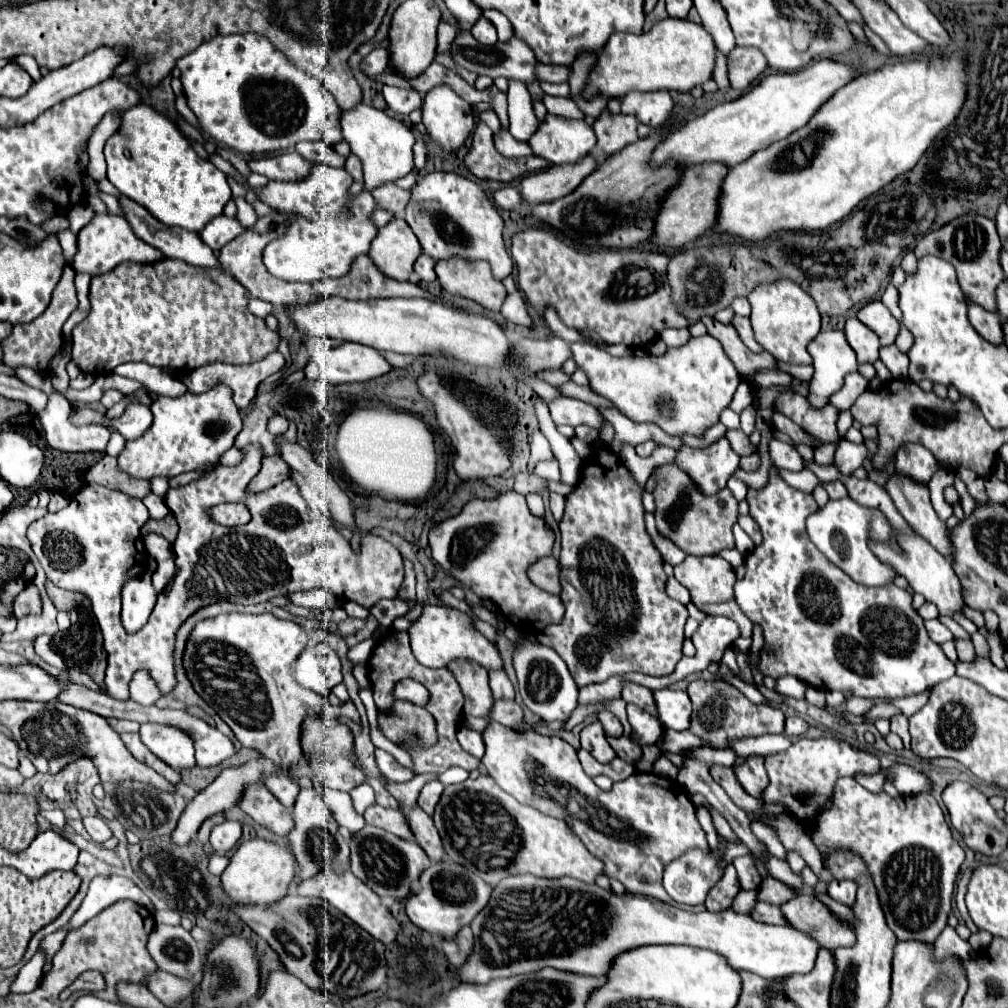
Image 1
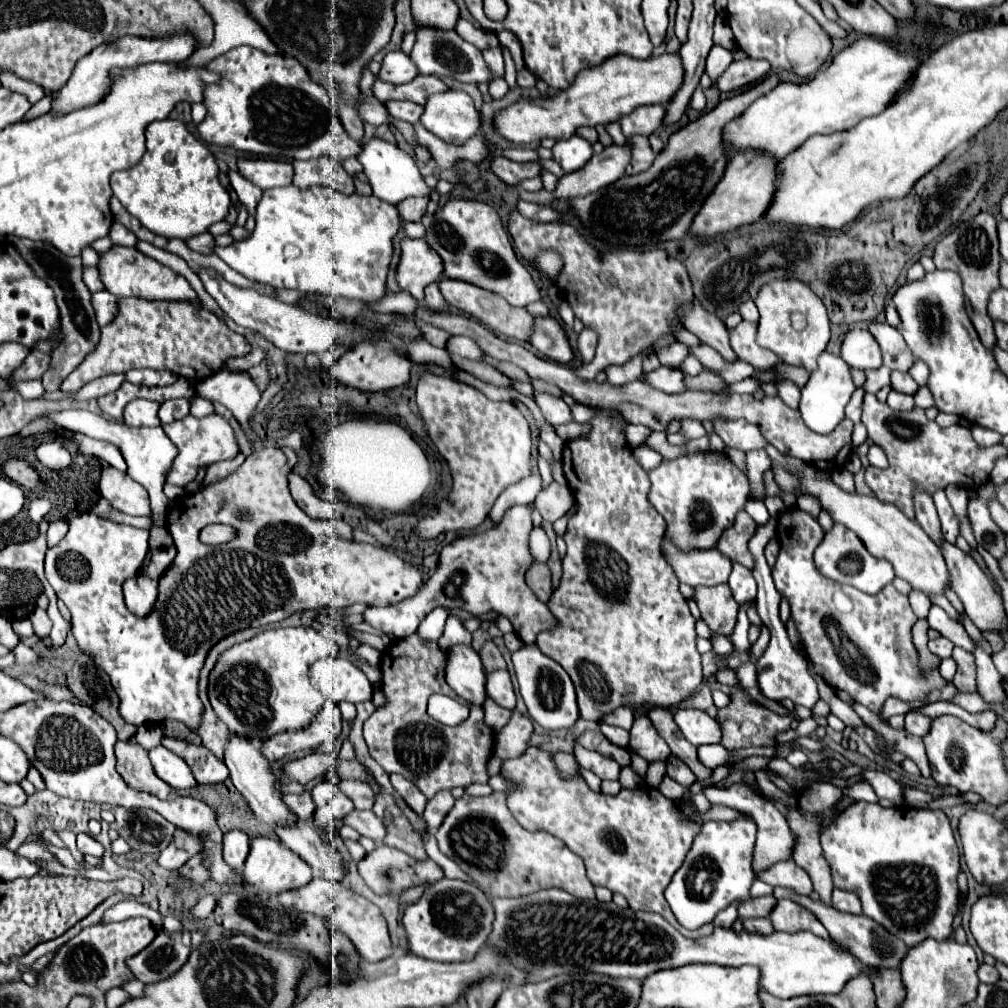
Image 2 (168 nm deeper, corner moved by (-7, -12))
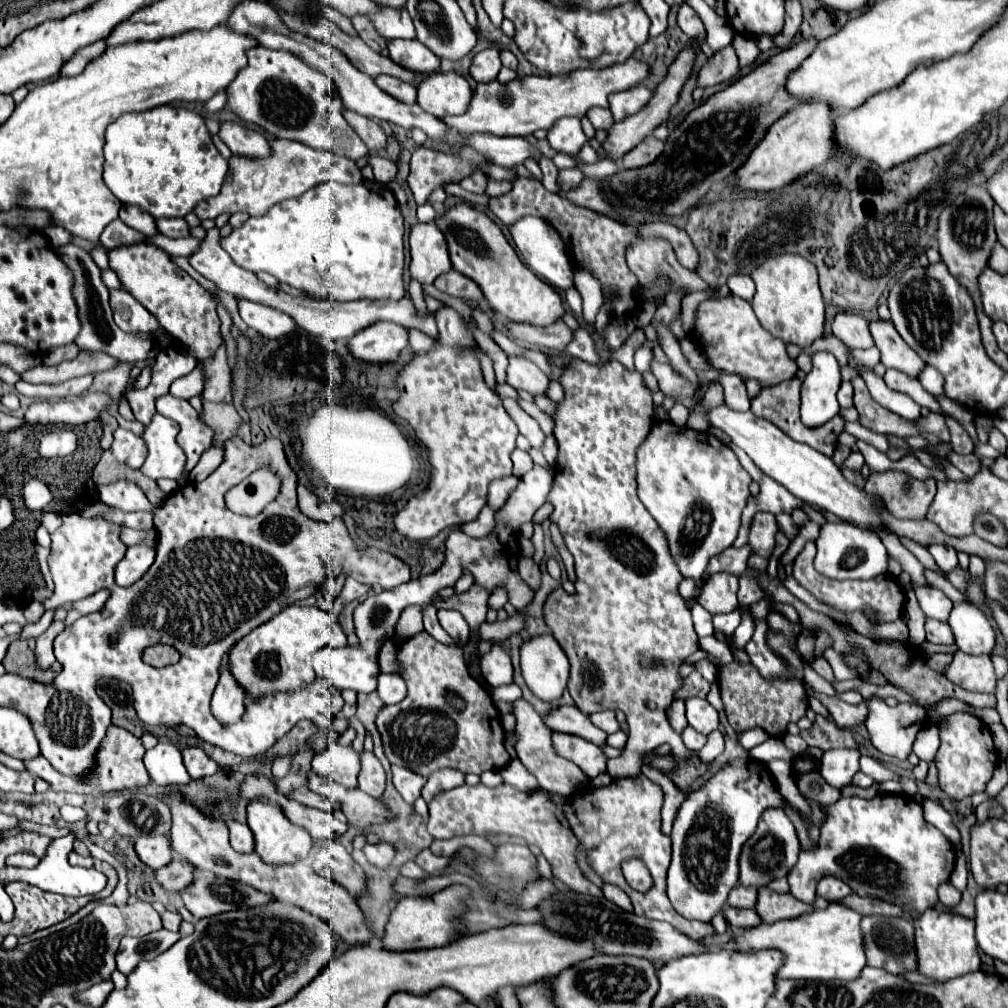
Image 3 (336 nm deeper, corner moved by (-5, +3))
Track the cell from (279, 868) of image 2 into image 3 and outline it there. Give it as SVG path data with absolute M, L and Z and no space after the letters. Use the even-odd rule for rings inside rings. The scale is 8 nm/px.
M259 799L251 801L247 805L247 825L255 835L255 851L257 851L257 855L263 857L265 863L275 863L275 865L295 863L295 861L305 859L313 847L313 839L307 833L307 829L289 821L285 811L275 803L259 801Z

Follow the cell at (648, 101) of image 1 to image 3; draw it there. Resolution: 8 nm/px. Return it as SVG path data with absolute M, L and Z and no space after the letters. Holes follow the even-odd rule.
M635 85L633 89L609 95L609 109L613 113L613 119L621 121L621 119L641 111L647 105L647 101L651 99L651 95L653 93L643 85Z

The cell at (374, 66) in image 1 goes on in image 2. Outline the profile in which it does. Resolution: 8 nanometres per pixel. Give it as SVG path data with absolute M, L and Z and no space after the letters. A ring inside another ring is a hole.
M401 50L397 52L389 52L383 62L381 62L381 70L377 74L379 80L385 80L389 84L405 84L409 80L413 80L417 76L415 66L411 64L409 56Z

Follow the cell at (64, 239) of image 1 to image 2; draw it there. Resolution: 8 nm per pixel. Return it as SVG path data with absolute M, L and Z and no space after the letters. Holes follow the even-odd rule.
M83 266L83 282L87 284L87 288L89 288L91 292L103 290L103 284L101 284L101 280L99 280L99 270L97 270L97 268Z

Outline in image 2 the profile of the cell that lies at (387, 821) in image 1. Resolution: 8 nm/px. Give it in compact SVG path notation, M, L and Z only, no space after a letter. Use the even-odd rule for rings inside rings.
M353 810L351 816L347 816L347 820L343 822L355 828L361 836L367 836L375 842L383 842L387 836L385 822L379 816L375 816L373 810Z

